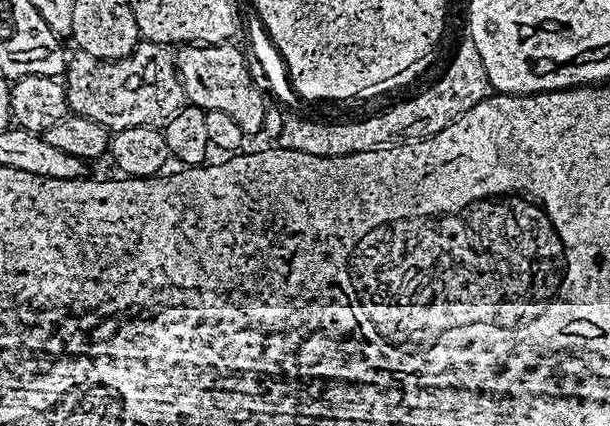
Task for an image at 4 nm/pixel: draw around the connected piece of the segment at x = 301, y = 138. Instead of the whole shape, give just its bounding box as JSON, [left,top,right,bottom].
[281,36,492,158]

